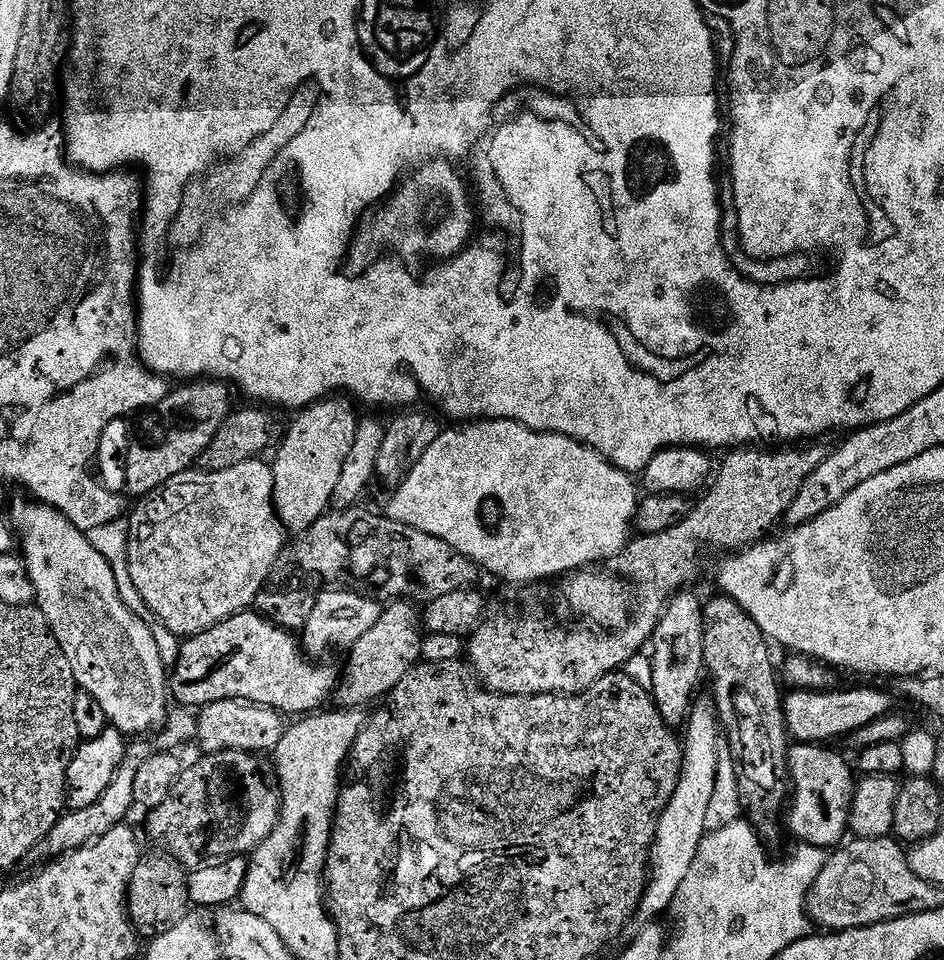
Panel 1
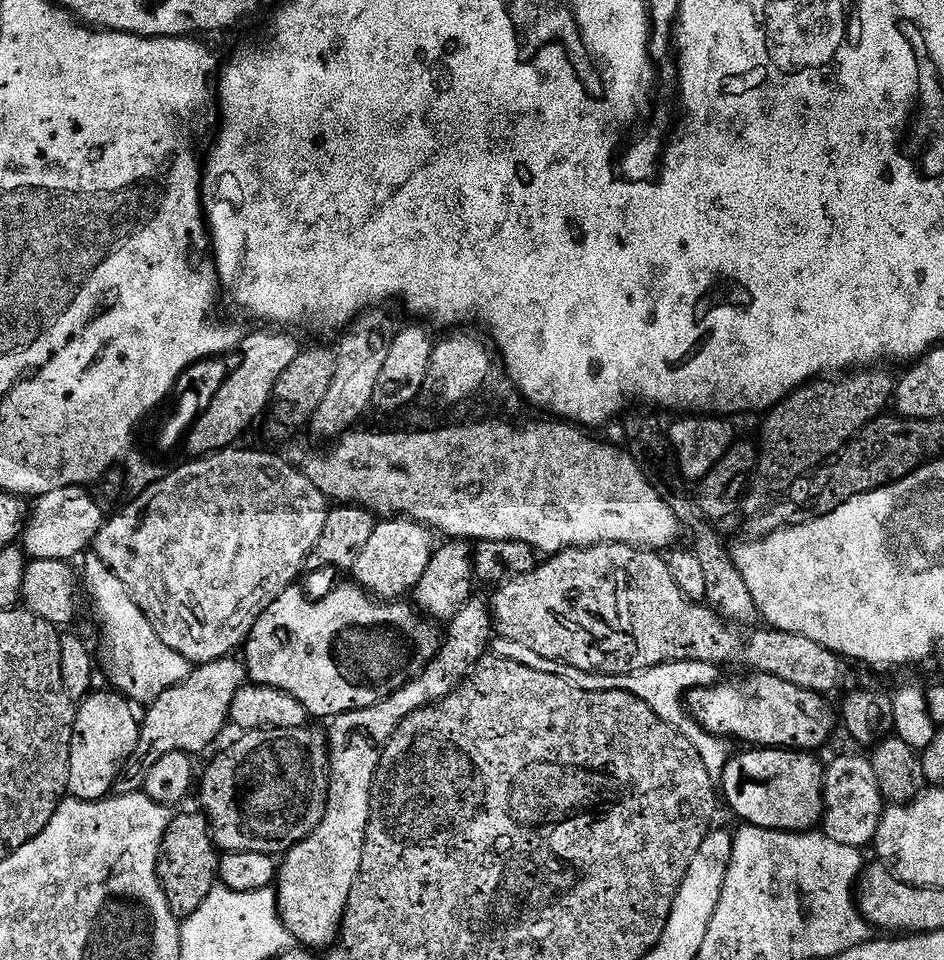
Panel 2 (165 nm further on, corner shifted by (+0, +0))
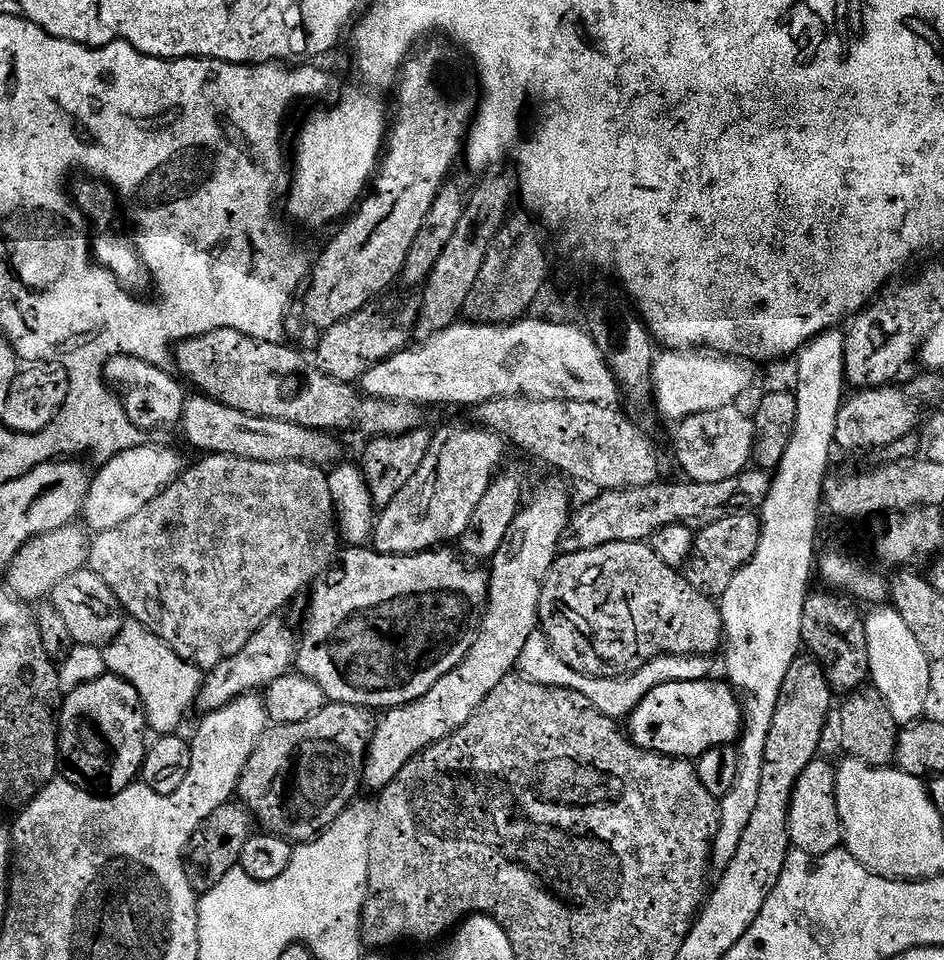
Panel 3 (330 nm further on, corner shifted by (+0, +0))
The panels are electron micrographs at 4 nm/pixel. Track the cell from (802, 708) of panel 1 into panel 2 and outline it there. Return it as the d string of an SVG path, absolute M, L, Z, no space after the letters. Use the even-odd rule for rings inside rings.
M748 674L745 680L736 680L733 684L721 682L713 688L693 688L686 697L686 707L692 719L715 736L745 740L745 745L758 748L817 750L832 736L832 712L824 700L821 693L802 690L802 686L794 686L794 682L782 682L782 678L770 674Z

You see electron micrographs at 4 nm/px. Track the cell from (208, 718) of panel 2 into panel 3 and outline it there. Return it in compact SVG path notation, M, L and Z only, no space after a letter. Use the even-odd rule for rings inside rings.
M277 614L269 618L264 625L238 650L236 656L226 658L218 666L214 666L203 677L200 695L197 697L195 707L201 713L207 714L216 710L222 710L230 702L234 702L240 696L247 696L257 690L267 689L278 678L289 675L296 663L296 649L298 647L297 629L292 629L288 620L283 620L283 615Z

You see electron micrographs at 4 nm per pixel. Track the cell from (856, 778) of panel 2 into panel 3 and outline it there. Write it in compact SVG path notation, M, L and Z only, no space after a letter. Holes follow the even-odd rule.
M817 758L802 770L788 811L788 839L791 847L811 856L825 856L841 847L844 829L840 826L836 805L836 774L833 765Z

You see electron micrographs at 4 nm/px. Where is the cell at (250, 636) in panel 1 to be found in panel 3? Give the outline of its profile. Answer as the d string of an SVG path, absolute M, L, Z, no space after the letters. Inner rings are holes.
M348 546L339 553L338 559L328 571L315 581L311 589L311 592L313 591L312 601L308 604L308 617L304 620L304 632L302 628L298 636L294 668L299 675L310 678L322 688L325 701L334 704L349 704L369 710L400 708L404 704L422 698L426 690L430 690L430 686L438 682L438 678L450 674L450 670L454 670L454 666L458 666L466 658L470 646L476 640L476 634L480 630L480 623L484 620L488 606L488 577L483 571L479 572L476 569L479 567L465 563L455 551L454 553L444 551L420 552L417 556L384 556L368 546Z

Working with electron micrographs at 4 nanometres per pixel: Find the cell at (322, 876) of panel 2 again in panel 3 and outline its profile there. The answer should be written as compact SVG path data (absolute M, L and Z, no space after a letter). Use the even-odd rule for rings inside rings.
M552 484L538 489L536 497L529 504L527 501L521 507L506 538L502 538L502 546L498 546L498 550L492 555L490 561L492 569L487 569L488 606L484 620L480 623L480 630L476 634L475 642L470 646L466 658L458 666L454 666L454 670L450 670L450 674L438 678L438 682L434 682L434 686L430 686L430 690L426 690L426 694L422 698L404 704L400 708L389 708L381 715L384 716L381 720L379 717L375 721L372 741L368 744L368 756L364 760L362 773L362 784L365 789L383 790L391 780L398 778L402 766L411 762L418 753L429 748L431 744L436 744L450 734L454 734L462 726L466 726L466 722L470 722L470 718L476 713L478 706L482 706L482 702L486 700L490 690L494 690L494 686L498 686L498 682L502 682L507 676L513 675L518 658L522 658L522 649L525 648L530 634L538 631L542 586L546 574L556 561L560 538L568 525L569 515L567 494Z

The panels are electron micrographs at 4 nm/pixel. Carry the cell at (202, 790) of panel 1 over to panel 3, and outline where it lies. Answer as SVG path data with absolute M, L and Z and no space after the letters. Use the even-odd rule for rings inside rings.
M325 703L324 709L318 714L314 714L310 718L306 718L302 722L290 722L289 724L272 724L264 729L262 738L258 742L258 746L254 750L254 754L250 754L250 758L246 762L246 770L242 772L242 778L236 787L236 796L239 803L248 809L253 821L257 825L260 824L265 833L281 836L293 845L302 844L305 840L313 840L315 836L319 836L321 832L325 832L327 828L333 824L337 818L348 808L348 805L357 799L358 793L362 788L362 773L364 771L364 760L368 756L368 744L372 741L372 730L374 727L374 716L369 709L359 708L358 706L350 706L349 704Z

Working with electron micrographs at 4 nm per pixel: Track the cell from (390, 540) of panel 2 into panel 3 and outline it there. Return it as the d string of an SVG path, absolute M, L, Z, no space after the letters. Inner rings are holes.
M448 424L445 428L435 429L430 450L422 461L422 466L418 466L414 478L402 486L399 494L394 494L394 502L390 502L390 506L379 509L371 538L375 551L384 556L417 556L420 552L439 549L443 540L459 541L466 526L470 526L470 517L478 502L482 502L482 494L486 494L497 475L496 467L503 462L504 447L506 448L504 437L497 432L469 424Z

